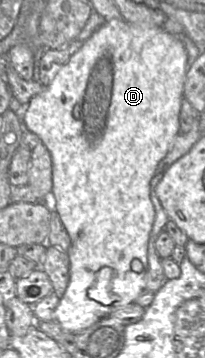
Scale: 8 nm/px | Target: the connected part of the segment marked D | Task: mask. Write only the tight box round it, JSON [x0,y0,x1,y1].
[22,19,188,333]

